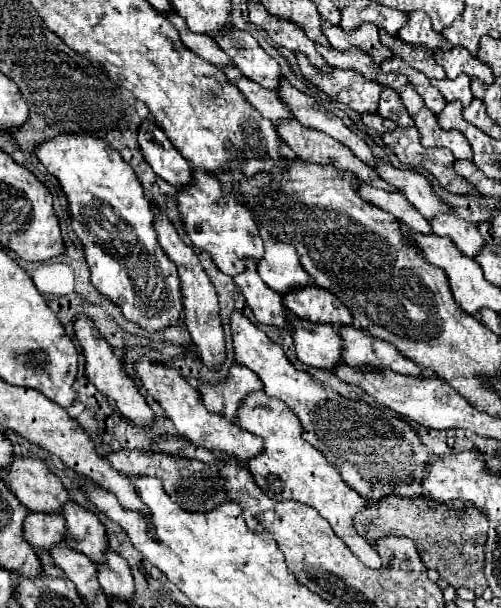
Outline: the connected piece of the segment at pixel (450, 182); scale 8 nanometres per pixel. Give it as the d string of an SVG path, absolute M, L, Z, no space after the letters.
M415 126L411 128L395 128L395 132L383 132L383 142L391 148L391 152L413 168L423 168L431 172L443 188L453 194L475 194L475 188L453 170L453 154L449 148L425 148L419 142L419 132Z

